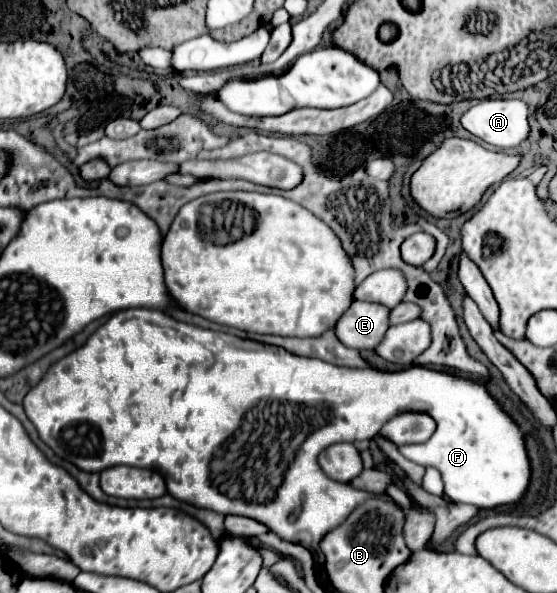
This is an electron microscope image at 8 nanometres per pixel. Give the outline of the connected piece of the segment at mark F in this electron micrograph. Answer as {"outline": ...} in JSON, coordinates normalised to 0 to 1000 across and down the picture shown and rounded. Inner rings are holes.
{"outline":[[[237,519],[208,526],[147,587],[104,607],[72,648],[47,664],[39,681],[72,739],[108,772],[140,789],[183,796],[208,782],[230,782],[284,793],[298,806],[302,830],[320,843],[395,867],[449,870],[521,914],[542,914],[553,901],[549,921],[567,934],[571,951],[578,948],[578,907],[671,836],[671,830],[592,809],[567,779],[567,769],[600,749],[600,739],[614,739],[621,705],[636,705],[636,695],[664,698],[664,705],[636,705],[636,745],[668,742],[686,715],[711,698],[765,695],[783,708],[776,749],[761,752],[761,759],[732,759],[747,782],[776,786],[765,789],[758,806],[758,826],[768,833],[883,860],[934,847],[955,809],[937,722],[862,641],[768,621],[686,627],[603,617],[571,604],[521,597],[499,583],[366,556],[284,523]]]}

